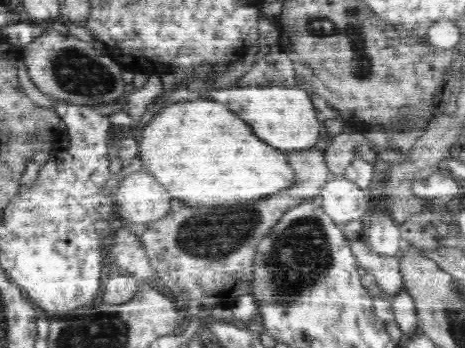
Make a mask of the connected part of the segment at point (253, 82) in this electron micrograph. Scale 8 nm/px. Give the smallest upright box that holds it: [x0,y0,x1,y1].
[236,45,298,88]

